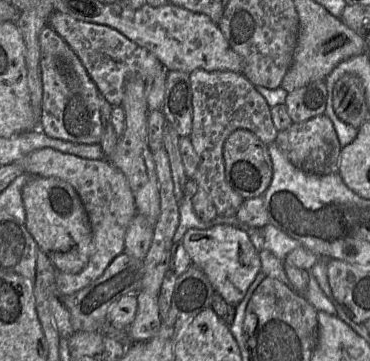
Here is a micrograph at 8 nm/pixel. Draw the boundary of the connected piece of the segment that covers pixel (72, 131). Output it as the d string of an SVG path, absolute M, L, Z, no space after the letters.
M48 25L39 34L42 103L40 129L46 136L77 144L100 144L101 94L69 45Z

